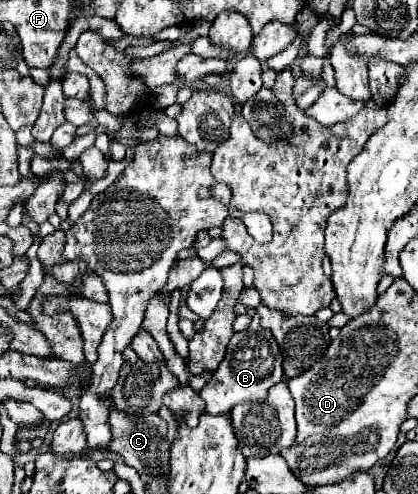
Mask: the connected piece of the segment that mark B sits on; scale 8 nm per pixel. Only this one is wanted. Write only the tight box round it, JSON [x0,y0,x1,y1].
[200,314,282,414]

